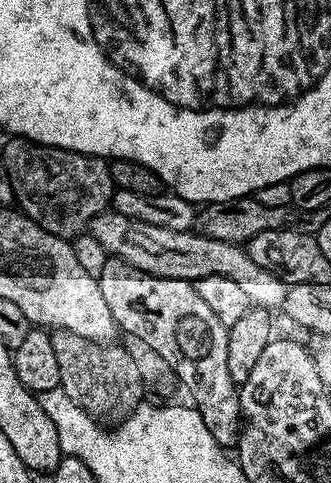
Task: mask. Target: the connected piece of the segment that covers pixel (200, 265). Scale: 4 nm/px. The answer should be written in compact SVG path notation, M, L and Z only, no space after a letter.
M114 210L96 214L91 219L90 232L92 238L107 251L108 257L124 260L129 266L142 272L192 282L206 276L224 276L233 278L233 282L245 289L245 294L254 307L279 310L285 302L288 285L280 276L257 266L257 262L253 262L253 258L249 258L249 254L240 245L200 236L195 230L178 232L165 226L149 226L149 222L125 218L125 214Z

